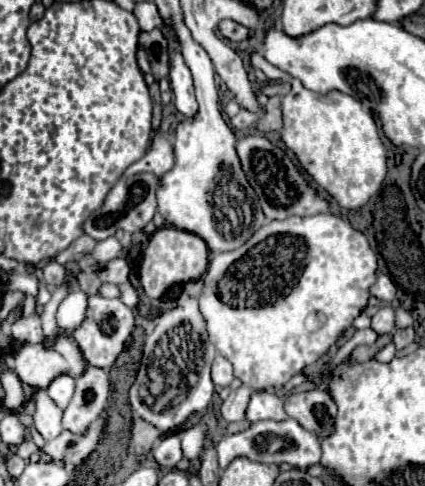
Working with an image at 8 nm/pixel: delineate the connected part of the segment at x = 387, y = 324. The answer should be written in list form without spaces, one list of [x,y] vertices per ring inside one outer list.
[[[382,306],[374,316],[372,316],[372,328],[376,334],[388,334],[394,330],[394,310],[390,306]]]

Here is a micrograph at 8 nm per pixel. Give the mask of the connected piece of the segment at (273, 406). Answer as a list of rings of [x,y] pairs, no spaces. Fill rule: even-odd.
[[[254,392],[246,408],[246,418],[250,422],[284,420],[286,412],[282,410],[282,400],[278,396],[262,396],[262,392]]]

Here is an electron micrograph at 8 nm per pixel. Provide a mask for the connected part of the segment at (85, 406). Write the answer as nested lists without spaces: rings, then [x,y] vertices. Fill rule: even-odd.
[[[86,368],[80,378],[76,378],[76,392],[70,400],[68,408],[64,410],[64,428],[76,434],[84,434],[86,426],[100,416],[100,412],[106,408],[110,398],[110,382],[108,374],[102,368]]]

